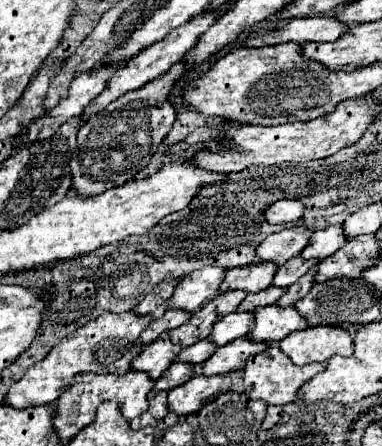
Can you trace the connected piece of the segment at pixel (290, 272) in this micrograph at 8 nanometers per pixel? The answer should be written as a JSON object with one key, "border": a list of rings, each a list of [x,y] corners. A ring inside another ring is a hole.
{"border":[[[300,255],[294,257],[294,259],[290,259],[288,263],[280,265],[280,269],[278,269],[272,285],[276,285],[276,287],[290,287],[292,283],[296,283],[316,263],[320,263],[320,259],[302,259]]]}

